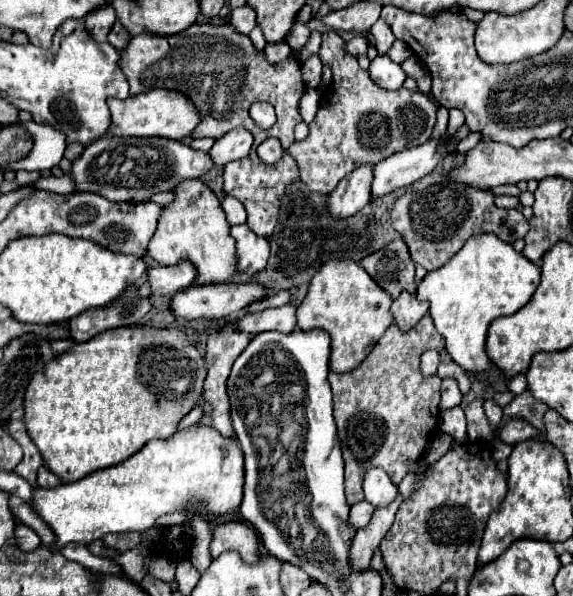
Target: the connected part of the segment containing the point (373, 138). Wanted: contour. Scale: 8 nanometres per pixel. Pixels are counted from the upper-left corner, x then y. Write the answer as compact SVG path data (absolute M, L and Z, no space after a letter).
M326 31L322 35L322 49L319 58L324 66L334 73L332 85L320 97L320 107L316 119L310 123L310 133L304 141L294 141L288 153L296 159L300 169L300 179L310 191L328 195L338 181L360 165L376 165L378 161L406 149L428 141L432 127L436 123L438 105L432 97L420 91L388 91L376 87L368 73L358 67L352 55L342 53L344 39Z

